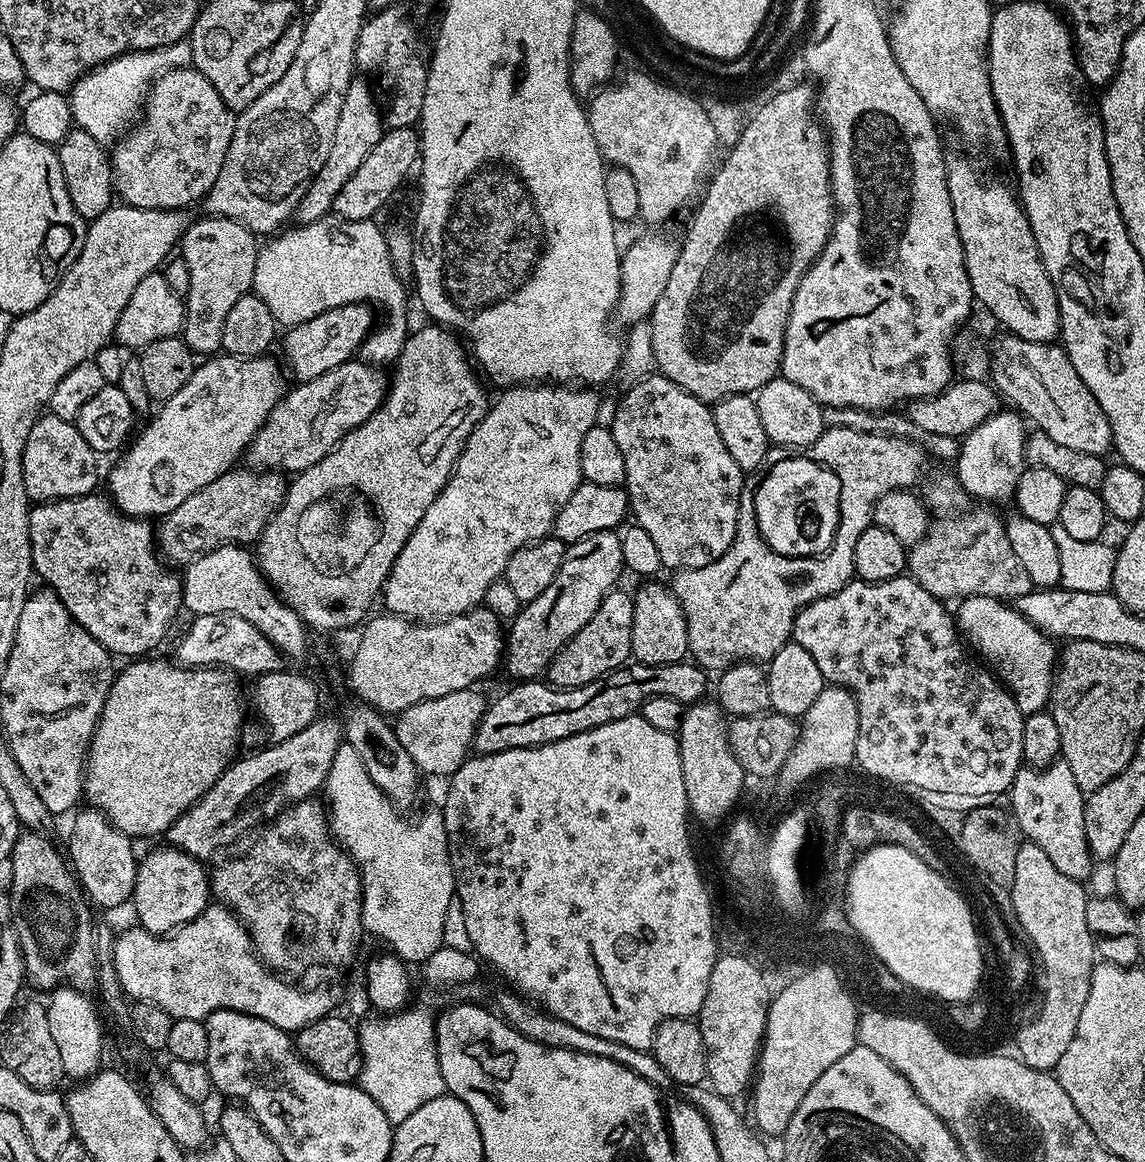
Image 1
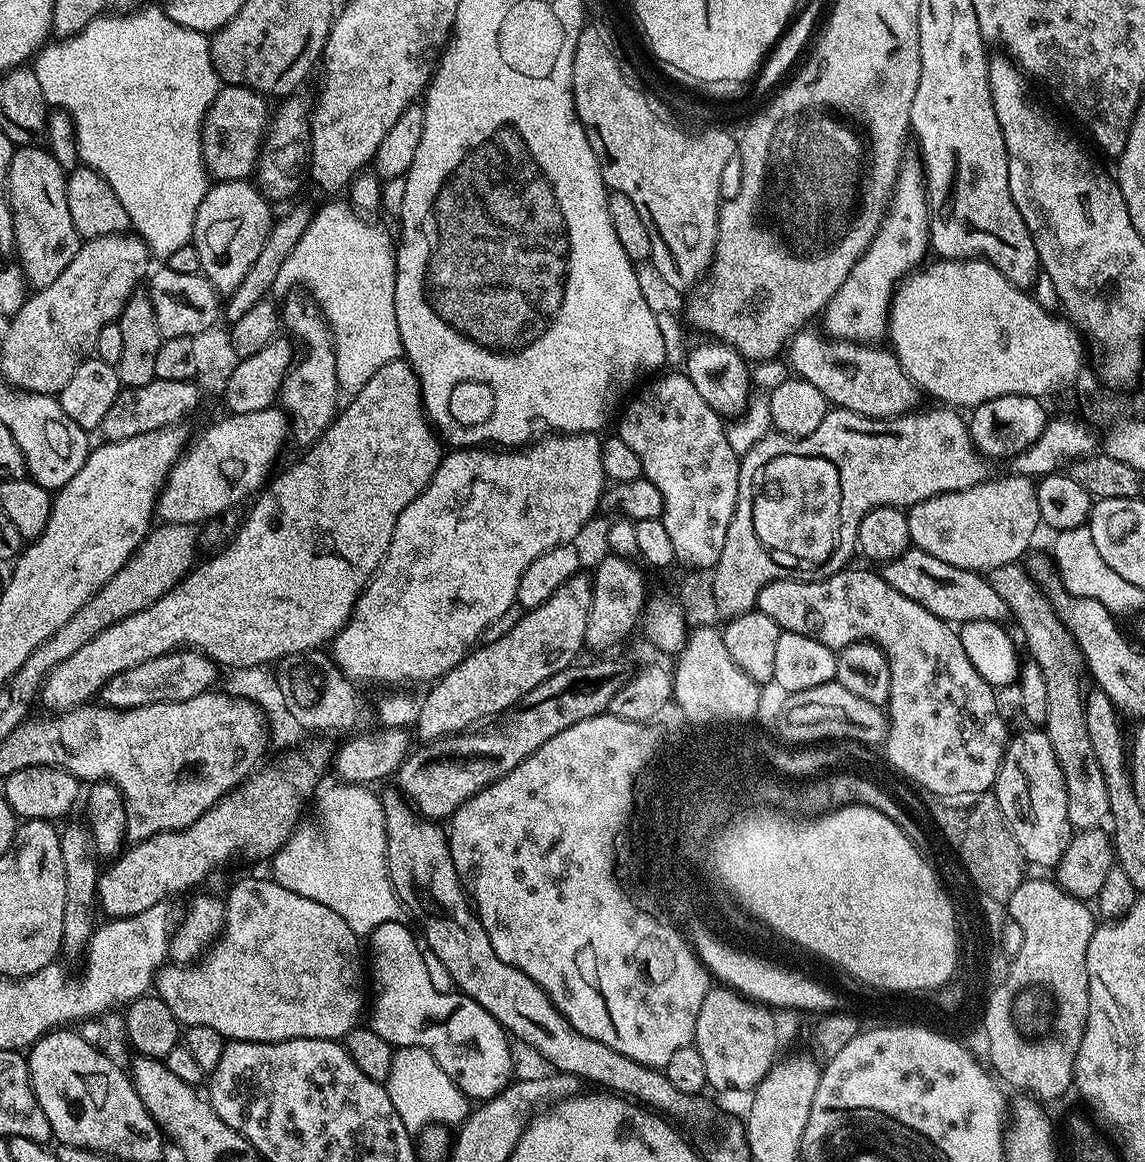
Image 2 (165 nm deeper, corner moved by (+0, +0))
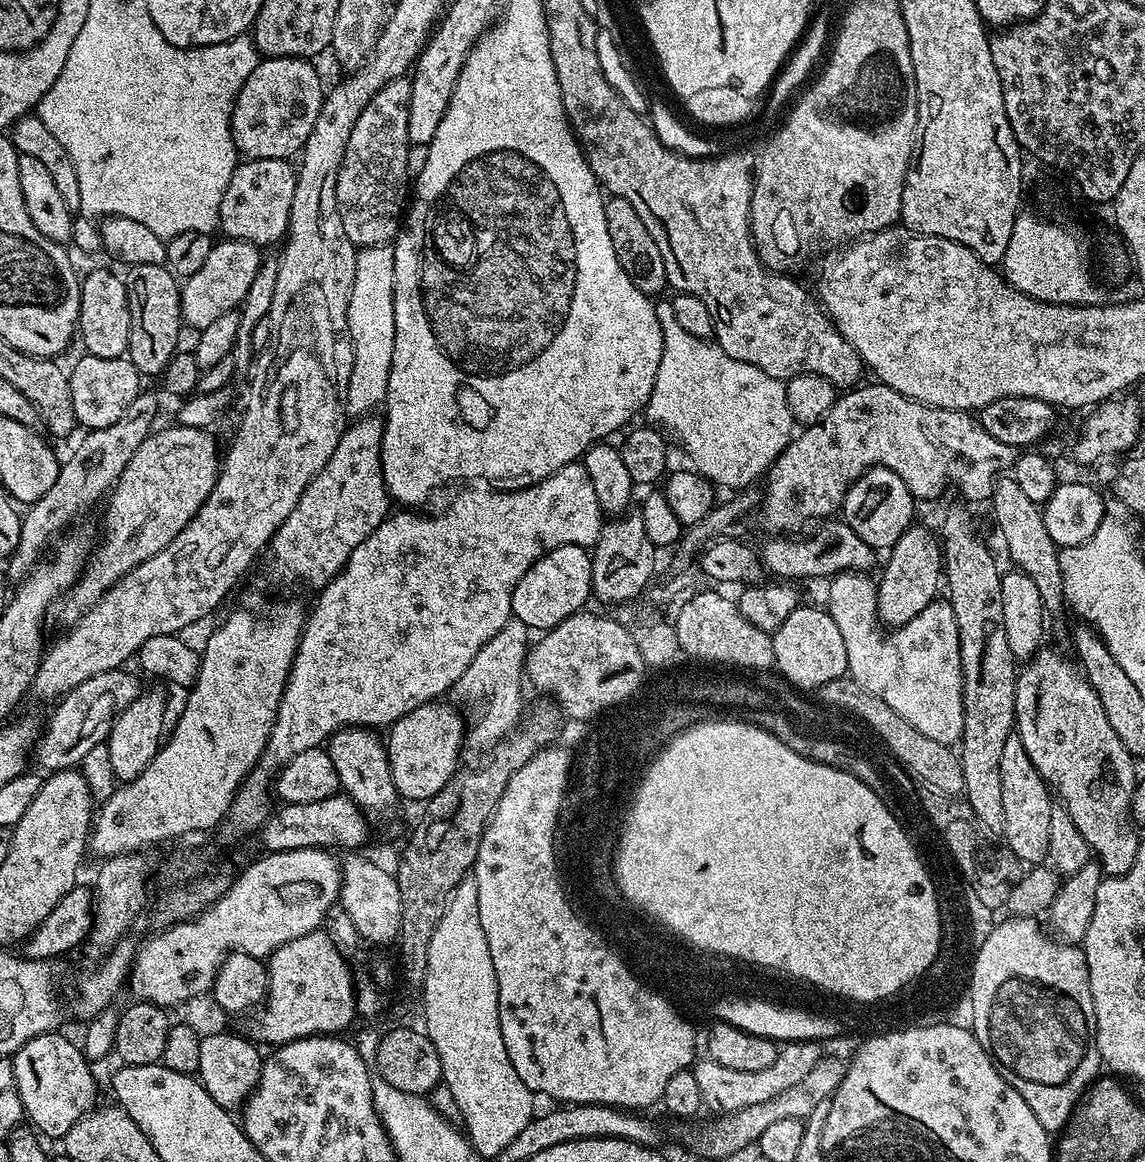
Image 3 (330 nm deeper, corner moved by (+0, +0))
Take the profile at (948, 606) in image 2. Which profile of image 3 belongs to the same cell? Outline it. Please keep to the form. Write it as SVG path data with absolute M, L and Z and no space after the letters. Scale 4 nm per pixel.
M829 519L827 522L821 523L817 528L820 529L813 536L806 537L805 540L792 540L796 538L789 538L787 535L780 534L775 537L777 540L766 541L764 552L762 548L762 563L765 569L771 575L772 572L776 575L773 577L783 578L788 582L796 582L792 580L804 580L807 576L831 578L838 575L839 572L863 572L868 574L873 571L871 568L876 564L877 549L872 548L866 542L862 542L862 538L858 538L858 534L854 534L854 530L850 530L850 526L845 524L843 519Z

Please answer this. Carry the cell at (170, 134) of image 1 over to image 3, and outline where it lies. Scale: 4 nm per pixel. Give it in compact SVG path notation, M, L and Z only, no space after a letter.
M270 56L259 61L257 68L242 86L240 92L236 96L236 103L232 105L232 141L236 144L236 151L241 157L249 160L265 160L266 158L274 158L275 160L291 161L293 158L299 157L304 151L304 143L306 138L310 138L310 130L314 130L314 122L318 122L318 114L324 105L324 97L326 95L326 84L320 81L320 76L316 73L316 68L311 59L301 58L299 56Z

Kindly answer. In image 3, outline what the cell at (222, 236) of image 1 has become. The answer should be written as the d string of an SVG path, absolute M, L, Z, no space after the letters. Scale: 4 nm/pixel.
M245 159L237 163L230 178L230 186L226 186L226 194L222 194L219 231L224 232L223 235L229 240L245 240L246 243L257 246L279 245L288 235L296 173L297 169L287 160Z

